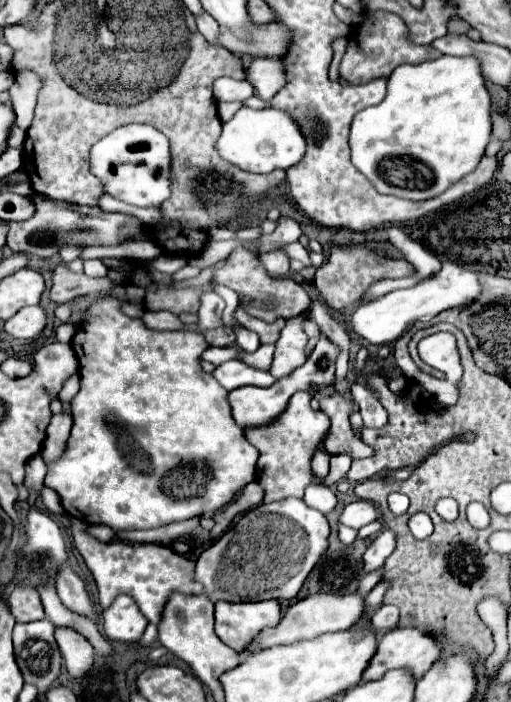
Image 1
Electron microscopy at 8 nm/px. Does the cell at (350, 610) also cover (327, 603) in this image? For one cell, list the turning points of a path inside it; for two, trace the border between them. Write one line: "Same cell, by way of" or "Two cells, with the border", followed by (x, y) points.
Same cell, by way of (339, 608)

